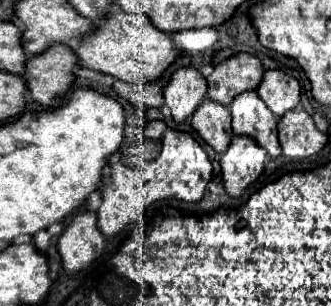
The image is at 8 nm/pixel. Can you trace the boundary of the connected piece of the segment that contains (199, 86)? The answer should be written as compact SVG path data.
M179 67L165 85L163 97L177 123L191 117L207 95L207 81L195 67Z

